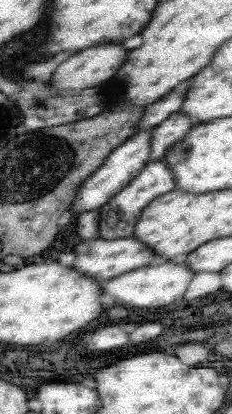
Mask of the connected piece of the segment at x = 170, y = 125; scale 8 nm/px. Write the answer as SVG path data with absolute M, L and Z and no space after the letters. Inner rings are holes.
M177 111L152 129L150 160L162 160L167 151L176 143L181 142L194 127L192 118L183 111Z

